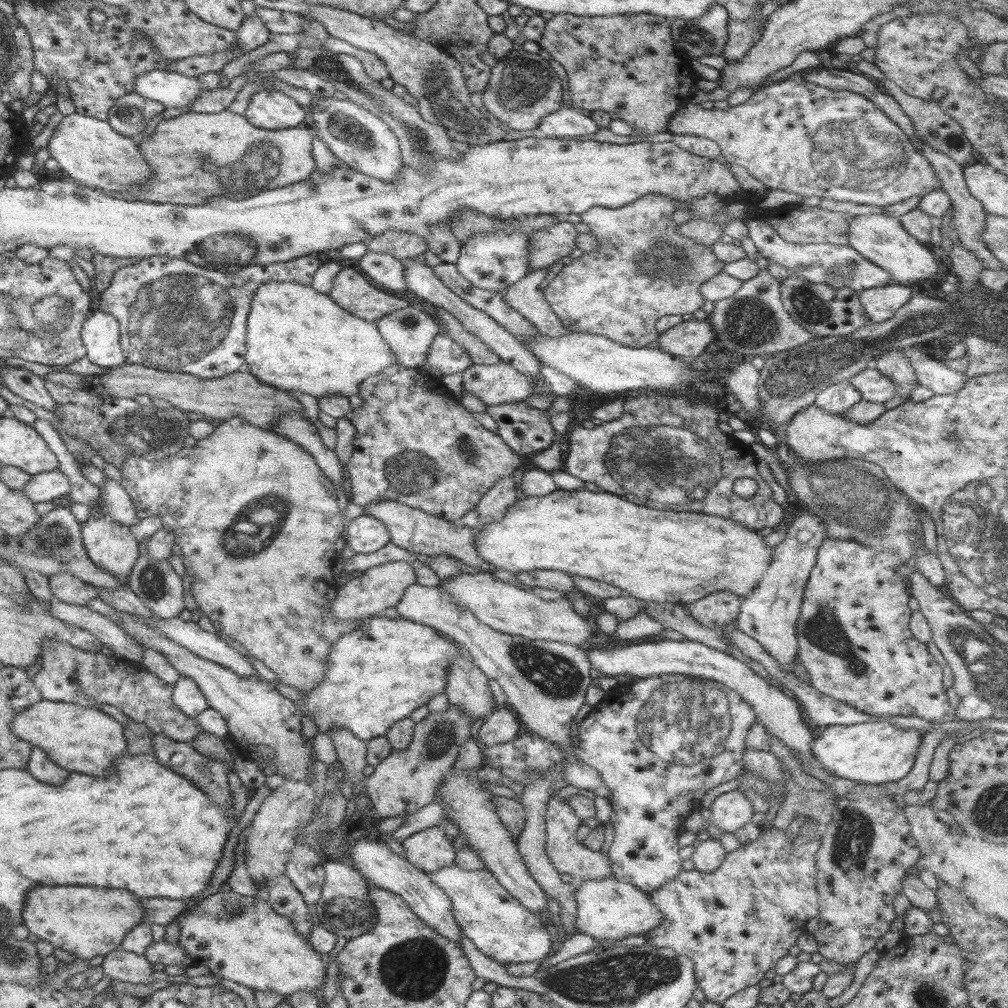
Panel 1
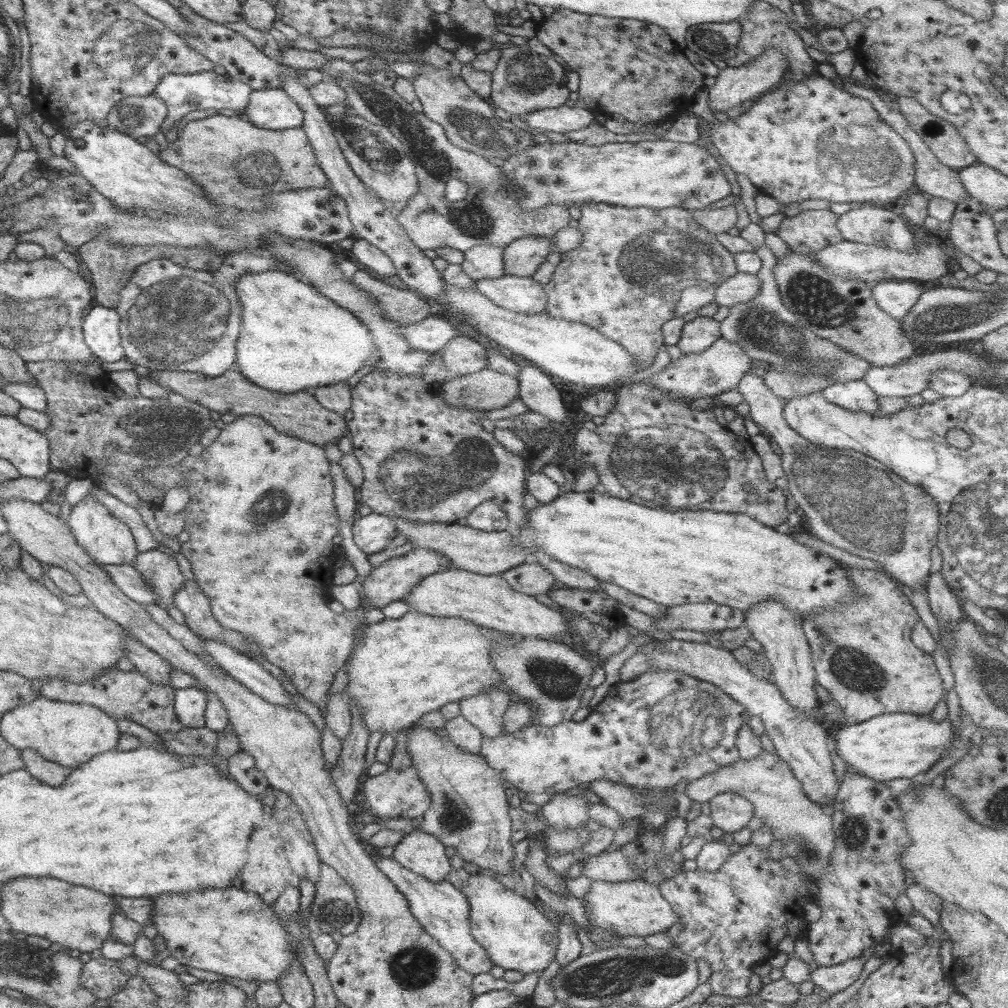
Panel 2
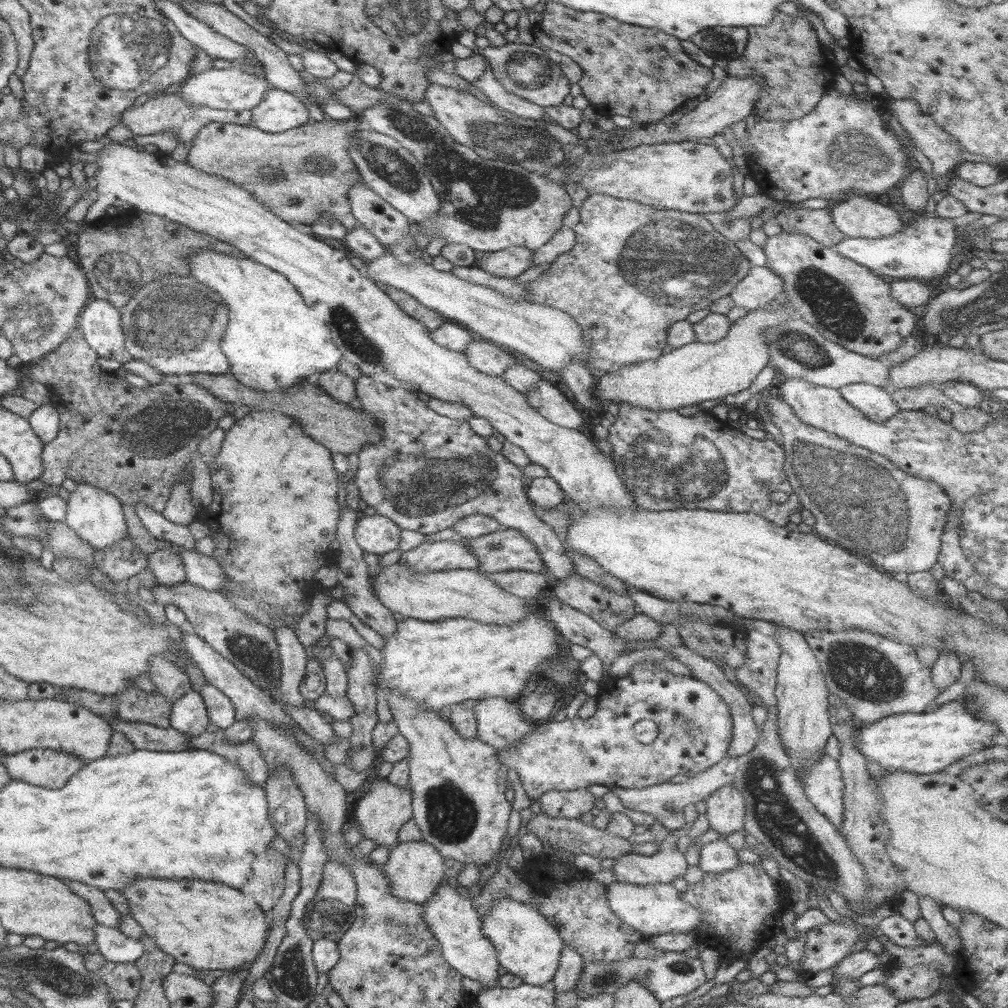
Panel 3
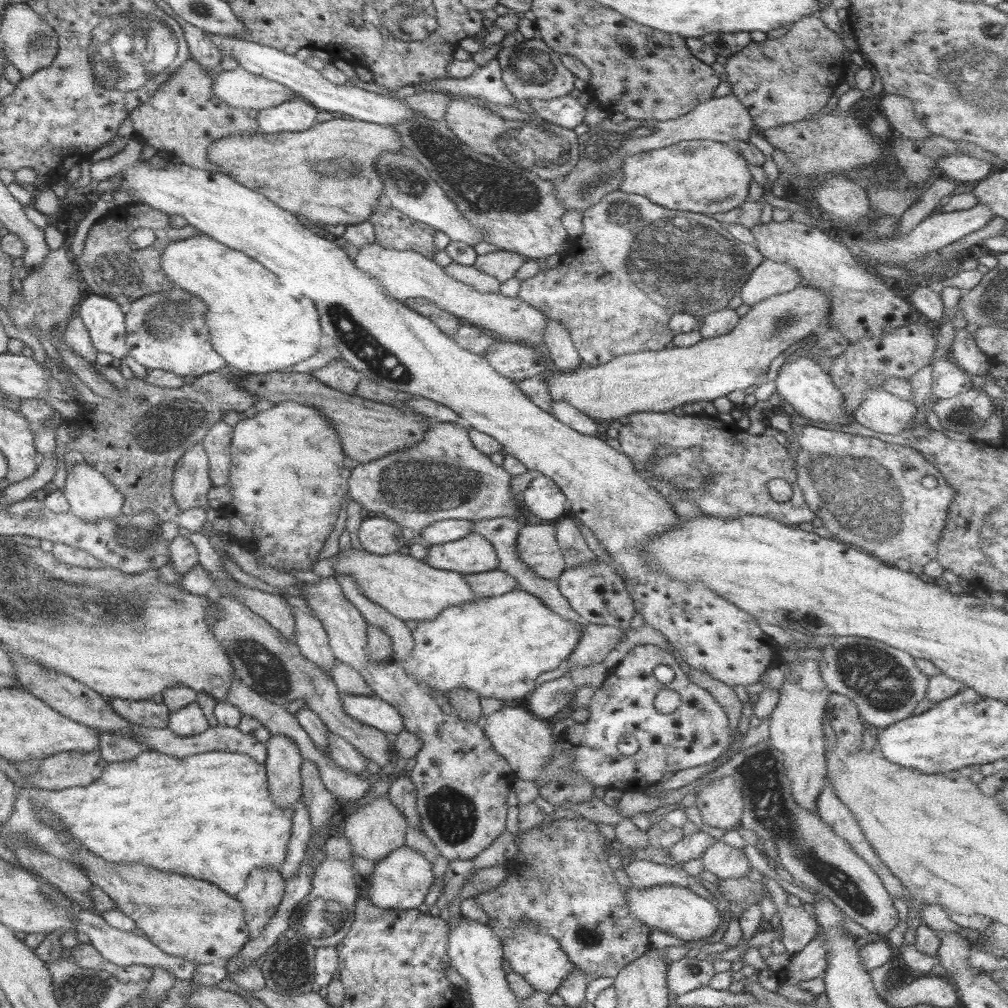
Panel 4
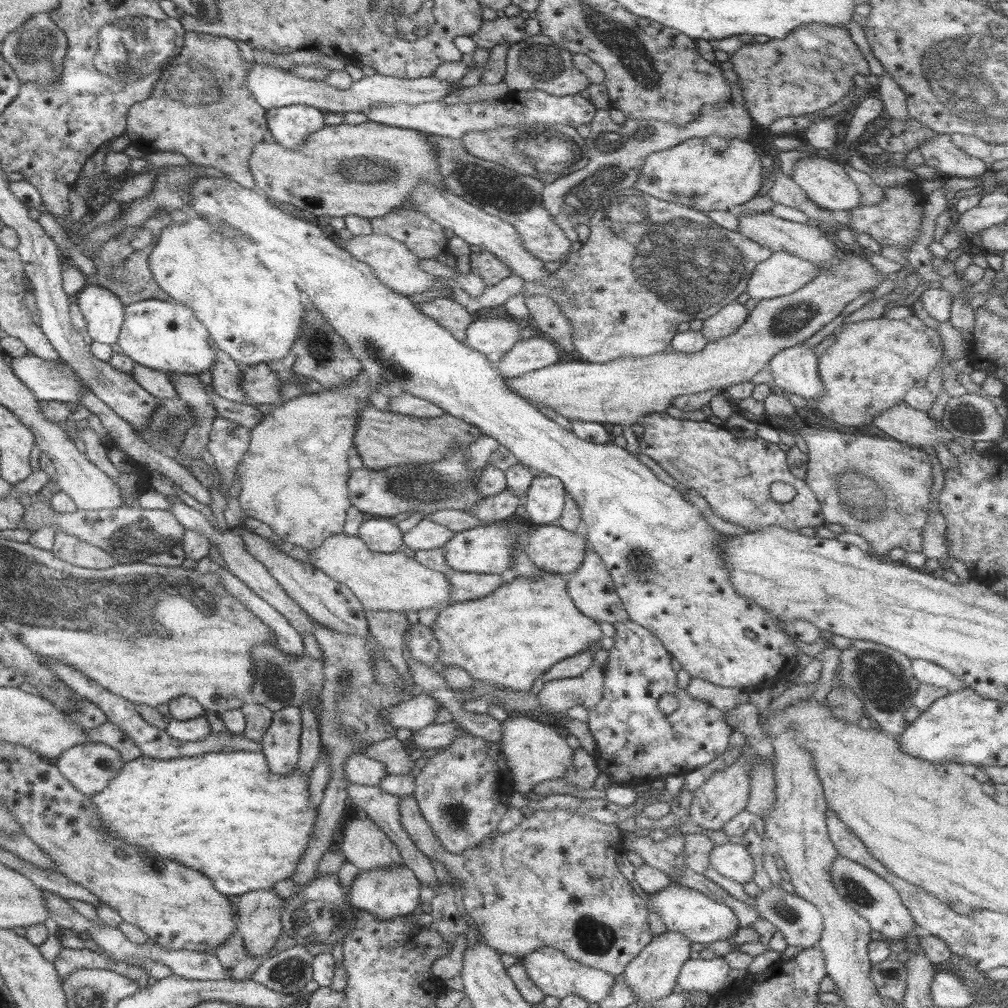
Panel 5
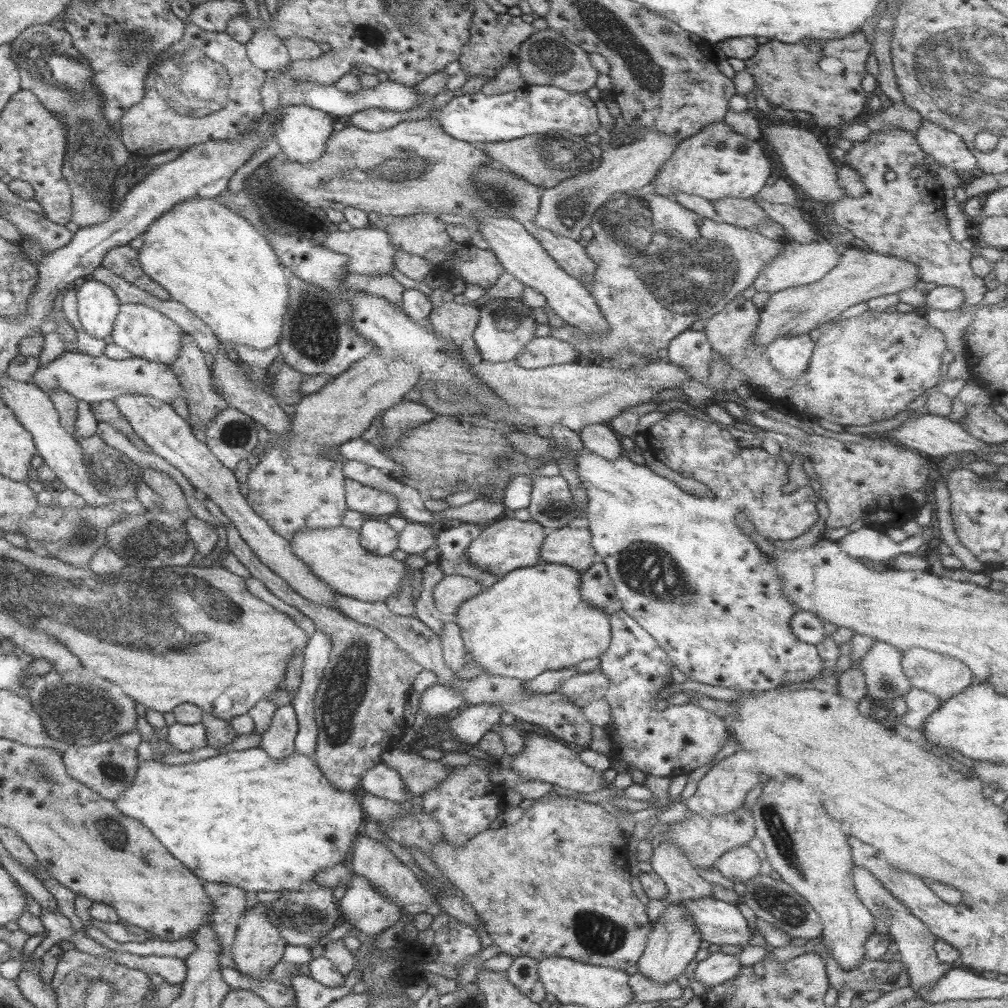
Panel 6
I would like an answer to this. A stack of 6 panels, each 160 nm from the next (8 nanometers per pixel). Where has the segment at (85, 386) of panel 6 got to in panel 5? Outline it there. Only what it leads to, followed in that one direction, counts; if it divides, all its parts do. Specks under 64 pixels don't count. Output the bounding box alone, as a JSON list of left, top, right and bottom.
[11,354,85,402]

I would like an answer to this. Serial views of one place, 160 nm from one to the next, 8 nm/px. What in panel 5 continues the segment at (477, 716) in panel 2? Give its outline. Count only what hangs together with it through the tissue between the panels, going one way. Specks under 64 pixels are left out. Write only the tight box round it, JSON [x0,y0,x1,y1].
[502,715,575,793]

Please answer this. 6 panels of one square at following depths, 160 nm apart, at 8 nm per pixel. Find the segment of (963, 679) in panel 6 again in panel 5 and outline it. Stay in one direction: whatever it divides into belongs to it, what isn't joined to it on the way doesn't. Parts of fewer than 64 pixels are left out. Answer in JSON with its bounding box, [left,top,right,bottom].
[911,659,965,693]

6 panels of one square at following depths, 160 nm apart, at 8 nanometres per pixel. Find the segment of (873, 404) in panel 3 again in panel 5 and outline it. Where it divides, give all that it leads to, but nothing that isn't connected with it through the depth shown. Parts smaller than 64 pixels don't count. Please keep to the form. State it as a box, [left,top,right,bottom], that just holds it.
[871,402,961,448]

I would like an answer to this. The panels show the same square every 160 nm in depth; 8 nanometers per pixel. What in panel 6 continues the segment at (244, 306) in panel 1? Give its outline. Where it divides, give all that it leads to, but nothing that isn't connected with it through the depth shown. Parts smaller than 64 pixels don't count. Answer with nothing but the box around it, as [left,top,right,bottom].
[111,303,183,365]

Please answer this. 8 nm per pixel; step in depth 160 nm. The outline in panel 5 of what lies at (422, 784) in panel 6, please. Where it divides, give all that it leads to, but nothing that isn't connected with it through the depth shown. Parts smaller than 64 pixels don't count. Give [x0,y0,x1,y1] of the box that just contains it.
[365,737,415,776]

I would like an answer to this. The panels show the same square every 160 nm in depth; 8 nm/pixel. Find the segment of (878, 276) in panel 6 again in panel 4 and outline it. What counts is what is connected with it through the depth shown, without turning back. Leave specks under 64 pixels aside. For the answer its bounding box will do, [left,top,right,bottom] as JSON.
[544,282,829,421]

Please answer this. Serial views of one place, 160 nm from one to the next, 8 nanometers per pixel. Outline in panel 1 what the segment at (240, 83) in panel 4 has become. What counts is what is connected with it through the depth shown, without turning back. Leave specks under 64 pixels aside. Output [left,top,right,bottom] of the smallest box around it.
[135,69,205,108]

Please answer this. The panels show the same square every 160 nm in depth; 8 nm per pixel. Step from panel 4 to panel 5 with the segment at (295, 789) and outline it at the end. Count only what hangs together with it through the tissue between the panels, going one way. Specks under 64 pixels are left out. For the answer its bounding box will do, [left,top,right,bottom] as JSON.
[262,706,301,775]

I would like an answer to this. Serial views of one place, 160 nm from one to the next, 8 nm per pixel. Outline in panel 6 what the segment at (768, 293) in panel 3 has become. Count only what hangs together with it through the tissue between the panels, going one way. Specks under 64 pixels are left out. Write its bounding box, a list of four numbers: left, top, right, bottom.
[753,239,841,293]

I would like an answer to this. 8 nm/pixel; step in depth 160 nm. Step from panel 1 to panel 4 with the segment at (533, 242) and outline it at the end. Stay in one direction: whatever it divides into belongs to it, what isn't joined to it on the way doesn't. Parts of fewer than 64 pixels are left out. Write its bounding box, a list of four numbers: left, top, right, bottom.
[473,249,525,283]

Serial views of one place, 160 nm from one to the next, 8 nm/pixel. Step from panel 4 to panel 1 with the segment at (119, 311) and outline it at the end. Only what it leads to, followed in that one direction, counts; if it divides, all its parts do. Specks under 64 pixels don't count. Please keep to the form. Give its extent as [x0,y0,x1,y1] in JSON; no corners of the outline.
[81,309,126,368]

